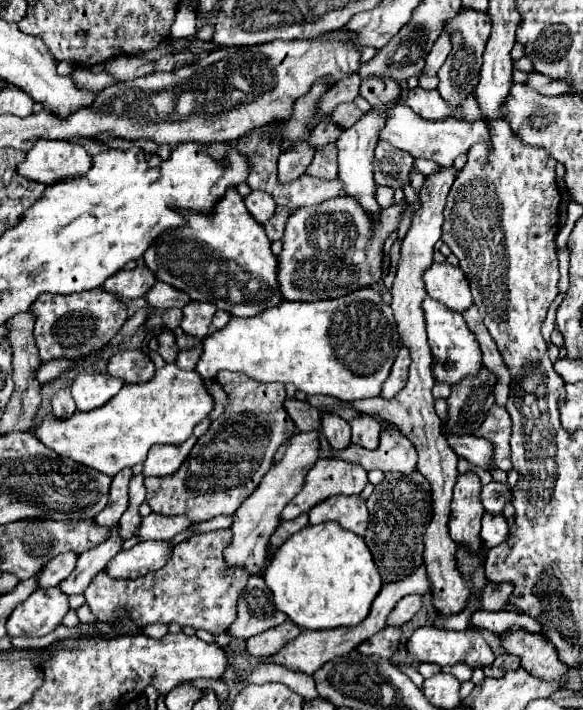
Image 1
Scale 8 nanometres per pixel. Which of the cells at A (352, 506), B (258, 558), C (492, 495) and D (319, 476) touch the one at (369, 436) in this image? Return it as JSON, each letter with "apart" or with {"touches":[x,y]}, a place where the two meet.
{"A":"apart","B":"apart","C":"apart","D":"apart"}

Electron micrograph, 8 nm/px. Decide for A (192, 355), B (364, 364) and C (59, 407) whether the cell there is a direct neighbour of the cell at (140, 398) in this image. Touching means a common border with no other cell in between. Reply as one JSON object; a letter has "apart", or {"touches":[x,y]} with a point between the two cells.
{"A":{"touches":[182,368]},"B":{"touches":[199,375]},"C":{"touches":[64,418]}}

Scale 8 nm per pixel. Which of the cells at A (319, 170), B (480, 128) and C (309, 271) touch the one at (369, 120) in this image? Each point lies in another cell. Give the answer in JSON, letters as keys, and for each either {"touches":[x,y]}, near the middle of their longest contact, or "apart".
{"A":{"touches":[337,158]},"B":{"touches":[384,120]},"C":{"touches":[362,206]}}

